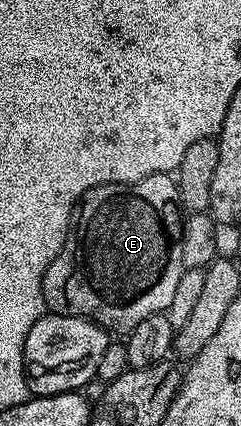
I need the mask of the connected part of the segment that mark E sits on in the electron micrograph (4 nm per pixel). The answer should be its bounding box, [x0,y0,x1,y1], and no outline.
[43,173,185,333]

